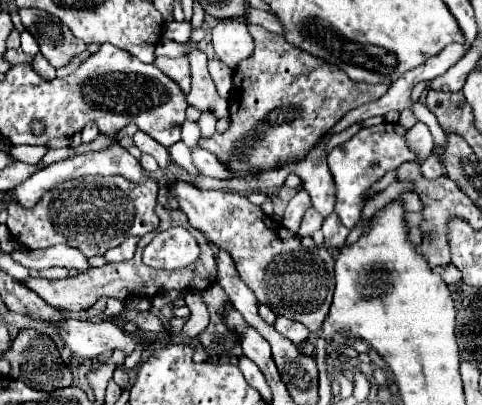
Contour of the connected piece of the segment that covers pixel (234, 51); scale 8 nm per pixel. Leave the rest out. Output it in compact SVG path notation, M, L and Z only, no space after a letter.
M219 19L211 33L217 57L229 67L235 67L253 53L253 39L247 25L239 19Z

